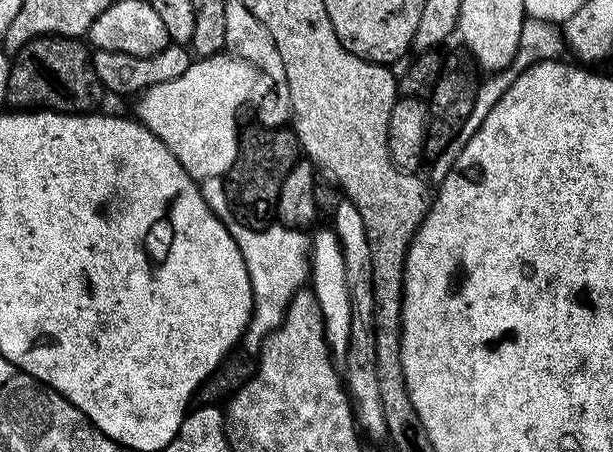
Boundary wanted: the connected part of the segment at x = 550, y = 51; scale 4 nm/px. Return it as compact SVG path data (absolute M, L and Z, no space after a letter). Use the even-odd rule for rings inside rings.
M532 18L525 19L515 58L512 60L510 66L485 77L484 79L486 80L481 85L477 85L472 112L470 112L468 118L464 120L462 128L454 138L452 138L445 150L442 151L436 159L431 161L430 166L432 166L433 179L439 182L446 178L450 168L453 167L453 164L457 162L458 156L461 155L462 149L470 142L471 136L474 136L474 133L482 126L482 121L486 120L486 116L490 114L490 109L494 108L494 104L501 99L501 96L510 88L522 71L528 69L536 62L557 61L563 55L561 53L565 53L565 50L566 43L563 38L563 33L553 23Z

